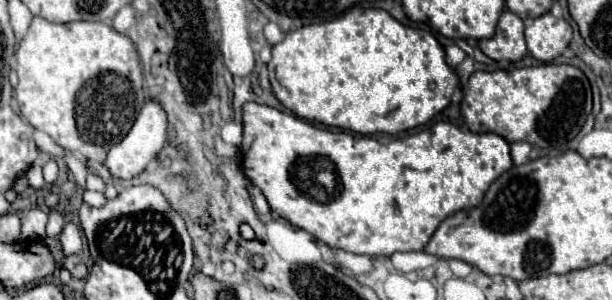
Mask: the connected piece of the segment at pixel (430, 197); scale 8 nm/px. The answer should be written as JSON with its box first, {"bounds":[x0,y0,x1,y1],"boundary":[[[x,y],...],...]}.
{"bounds":[243,103,513,257],"boundary":[[[245,103],[243,105],[243,169],[245,175],[251,177],[253,185],[257,185],[263,195],[269,201],[269,207],[283,219],[287,219],[289,223],[293,223],[295,227],[305,229],[307,233],[311,233],[315,239],[327,243],[329,247],[339,247],[343,251],[351,251],[351,253],[359,253],[359,255],[369,255],[369,257],[389,257],[397,251],[423,251],[423,247],[429,243],[431,235],[435,233],[435,229],[439,227],[439,223],[463,209],[473,209],[483,201],[485,191],[489,189],[489,185],[507,169],[513,167],[513,159],[511,159],[511,151],[509,151],[509,143],[495,133],[473,133],[468,129],[451,125],[451,123],[435,123],[433,127],[423,129],[411,135],[403,137],[390,137],[388,134],[375,134],[375,139],[366,135],[354,135],[353,133],[343,131],[329,131],[329,129],[321,129],[315,127],[313,123],[299,119],[291,113],[283,113],[279,109],[267,107],[267,105],[259,105],[259,103]]]}

